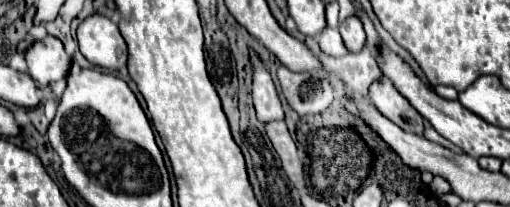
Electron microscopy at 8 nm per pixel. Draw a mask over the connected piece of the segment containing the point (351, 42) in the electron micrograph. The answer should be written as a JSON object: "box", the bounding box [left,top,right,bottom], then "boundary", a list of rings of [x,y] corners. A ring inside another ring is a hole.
{"box":[338,16,366,52],"boundary":[[[358,16],[346,18],[338,26],[338,30],[342,34],[342,40],[344,40],[344,46],[348,48],[348,52],[360,52],[364,48],[366,34],[364,34],[364,28],[362,28],[362,22],[358,20]]]}

